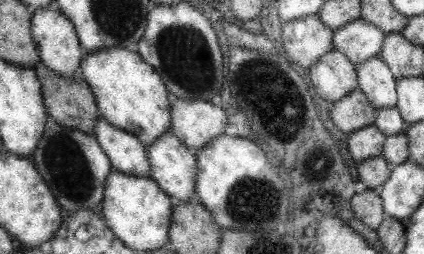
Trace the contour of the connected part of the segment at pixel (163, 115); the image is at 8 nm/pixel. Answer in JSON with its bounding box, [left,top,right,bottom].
[78,49,172,147]

